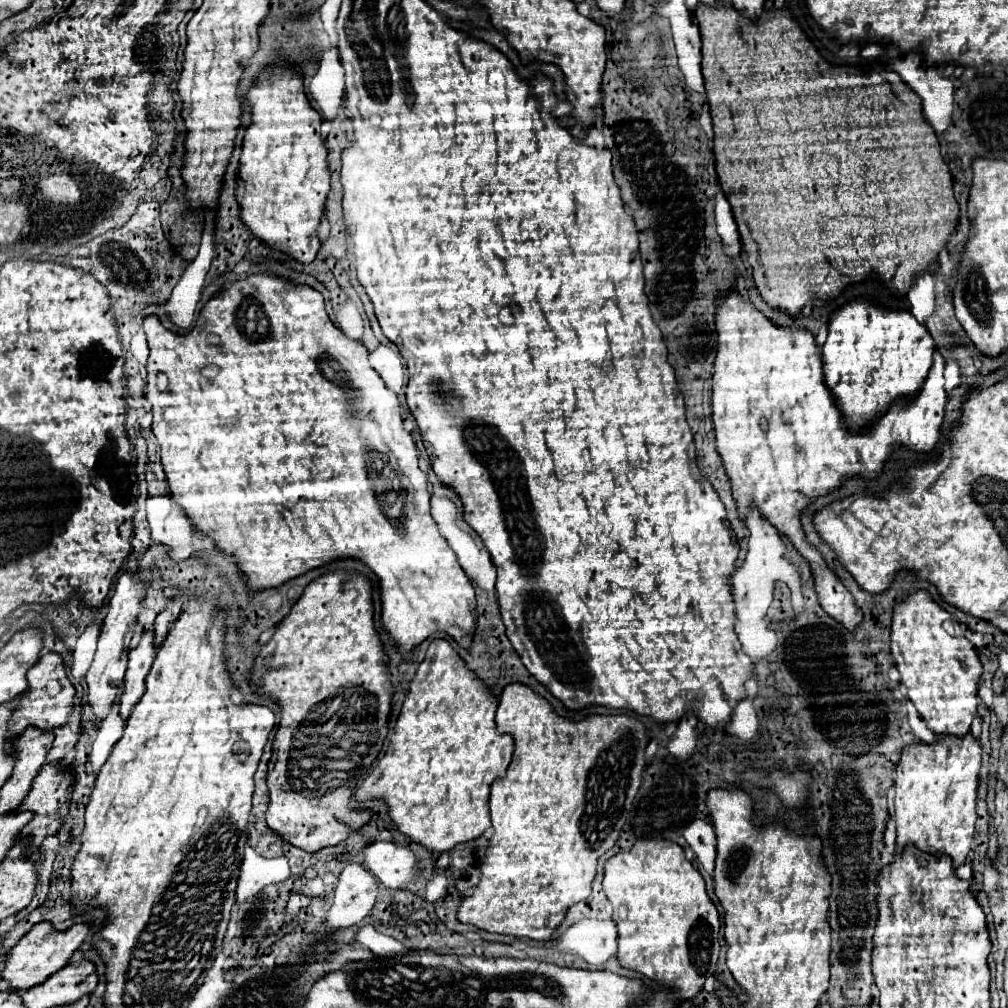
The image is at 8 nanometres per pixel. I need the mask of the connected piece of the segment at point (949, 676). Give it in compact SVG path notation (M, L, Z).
M916 591L894 607L892 657L908 689L908 699L918 709L934 735L964 737L976 717L978 681L982 665L976 649L964 637L960 623L932 601L930 593Z

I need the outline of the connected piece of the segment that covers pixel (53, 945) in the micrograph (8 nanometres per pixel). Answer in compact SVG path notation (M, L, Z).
M38 923L34 925L18 943L12 947L6 955L6 965L2 969L2 979L8 981L10 991L26 991L38 983L44 983L52 973L62 969L72 953L82 945L84 937L88 933L88 925L72 925L68 931L60 933L50 923Z

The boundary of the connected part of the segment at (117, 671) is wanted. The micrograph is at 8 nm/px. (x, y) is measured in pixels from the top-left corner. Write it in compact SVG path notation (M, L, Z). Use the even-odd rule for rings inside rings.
M124 573L124 575L120 575L120 579L116 583L116 589L114 589L114 595L108 603L108 615L106 615L104 625L102 625L102 633L100 633L100 639L98 639L98 649L96 649L92 667L86 673L88 705L92 707L92 713L94 713L96 721L104 721L108 717L110 707L116 701L116 695L120 693L124 673L126 673L128 647L130 647L130 639L134 635L136 615L142 609L144 593L146 593L146 585L142 583L142 573L138 573L138 575Z

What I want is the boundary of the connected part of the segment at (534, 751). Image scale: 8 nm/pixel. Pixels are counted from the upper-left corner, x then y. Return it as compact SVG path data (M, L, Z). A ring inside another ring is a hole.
M514 683L510 687L504 689L498 711L496 711L496 727L498 733L502 735L510 735L514 739L514 753L512 753L512 763L508 767L508 773L504 779L498 779L492 785L492 793L490 793L490 819L492 819L492 827L494 827L494 835L490 837L484 861L482 861L482 877L480 883L472 889L472 893L462 901L460 909L458 909L458 921L460 923L470 923L476 925L478 929L490 931L490 933L504 933L504 935L514 935L514 937L530 937L536 941L548 941L552 937L552 933L556 931L556 927L564 921L566 911L578 903L590 897L592 893L592 881L596 875L596 865L602 853L606 853L608 849L614 847L622 825L628 819L628 813L632 809L632 801L638 793L638 787L642 783L642 771L644 771L644 749L648 745L648 737L646 737L646 729L640 721L612 721L610 715L590 715L584 721L570 721L564 717L558 717L550 703L544 701L540 695L536 695L530 687Z

